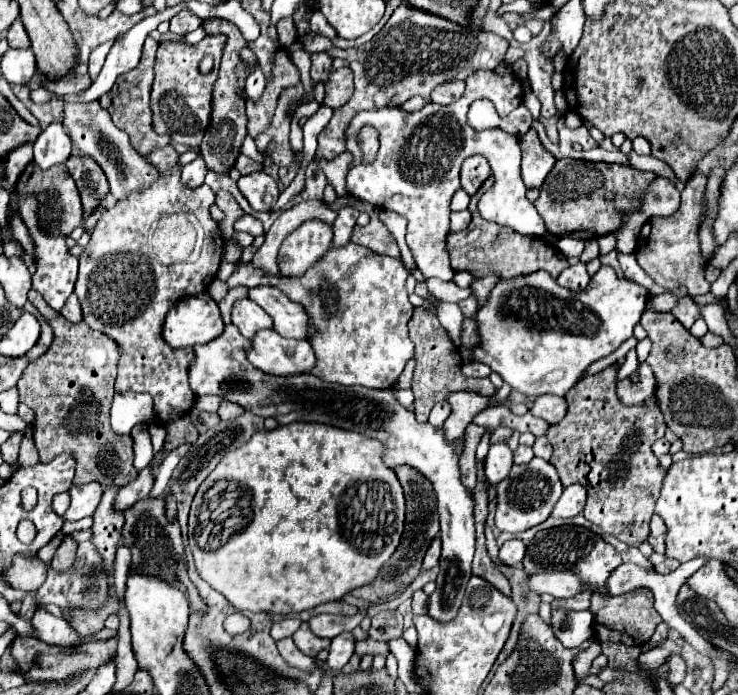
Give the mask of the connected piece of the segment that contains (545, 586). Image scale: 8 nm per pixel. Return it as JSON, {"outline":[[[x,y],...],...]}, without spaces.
{"outline":[[[571,571],[535,573],[529,577],[529,585],[537,593],[549,593],[559,599],[569,599],[569,597],[585,591],[585,585],[581,583],[581,579],[577,579],[577,575],[573,575]]]}

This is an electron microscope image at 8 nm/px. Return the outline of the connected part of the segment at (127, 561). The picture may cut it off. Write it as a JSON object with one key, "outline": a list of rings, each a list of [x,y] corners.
{"outline":[[[125,545],[117,547],[117,557],[115,557],[115,591],[119,595],[119,603],[123,603],[123,591],[125,591],[125,581],[131,565],[131,555]]]}

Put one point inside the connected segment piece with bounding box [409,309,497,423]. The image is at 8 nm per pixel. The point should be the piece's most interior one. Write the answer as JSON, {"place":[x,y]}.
{"place":[438,371]}

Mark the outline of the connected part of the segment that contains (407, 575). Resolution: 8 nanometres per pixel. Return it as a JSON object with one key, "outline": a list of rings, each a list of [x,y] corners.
{"outline":[[[395,467],[393,469],[403,491],[405,491],[405,531],[401,535],[401,545],[397,551],[389,557],[389,563],[381,567],[381,575],[373,583],[367,583],[367,587],[359,587],[351,595],[367,599],[367,601],[377,601],[379,597],[391,595],[399,591],[403,585],[409,585],[421,571],[423,557],[427,553],[429,543],[437,537],[439,533],[439,519],[437,519],[437,497],[433,495],[433,487],[429,479],[425,479],[419,471],[413,471],[413,467]]]}

